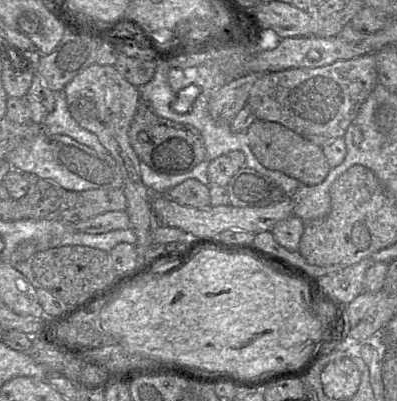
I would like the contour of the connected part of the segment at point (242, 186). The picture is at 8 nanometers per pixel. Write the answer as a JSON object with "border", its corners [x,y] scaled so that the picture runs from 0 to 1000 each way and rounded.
{"border":[[[625,416],[582,444],[572,474],[592,516],[675,516],[725,491],[693,451]]]}

